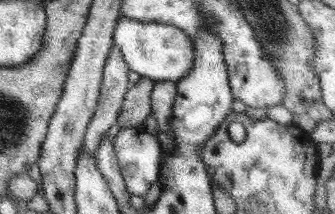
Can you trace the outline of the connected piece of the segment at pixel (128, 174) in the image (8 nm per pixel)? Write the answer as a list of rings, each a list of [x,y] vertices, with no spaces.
[[[141,127],[120,130],[115,136],[113,147],[129,194],[144,197],[151,184],[158,180],[163,154],[163,146],[159,141],[156,135],[146,132]]]

